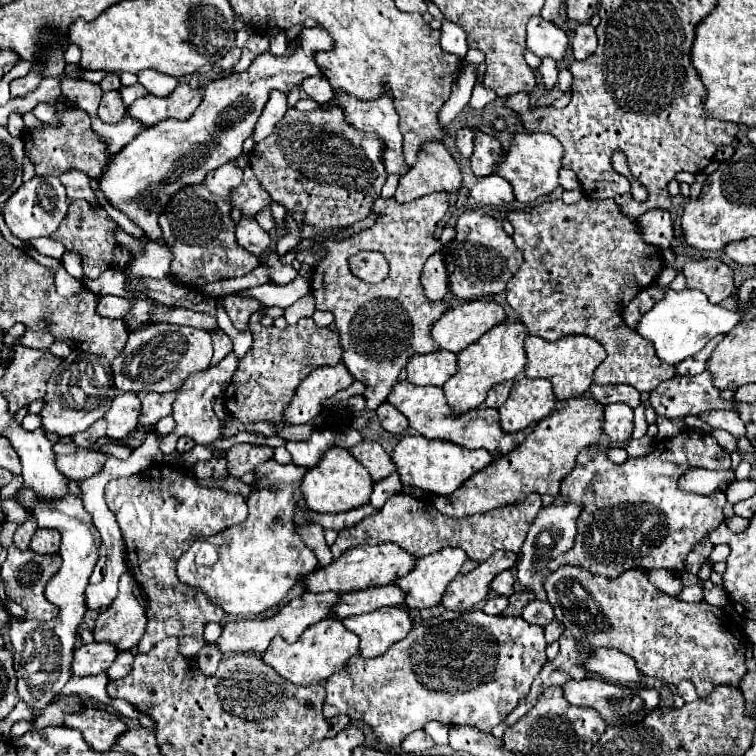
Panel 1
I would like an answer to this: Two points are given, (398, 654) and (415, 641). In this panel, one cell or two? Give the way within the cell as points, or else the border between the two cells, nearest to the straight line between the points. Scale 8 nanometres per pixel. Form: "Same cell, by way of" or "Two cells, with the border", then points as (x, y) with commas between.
Same cell, by way of (409, 651)

